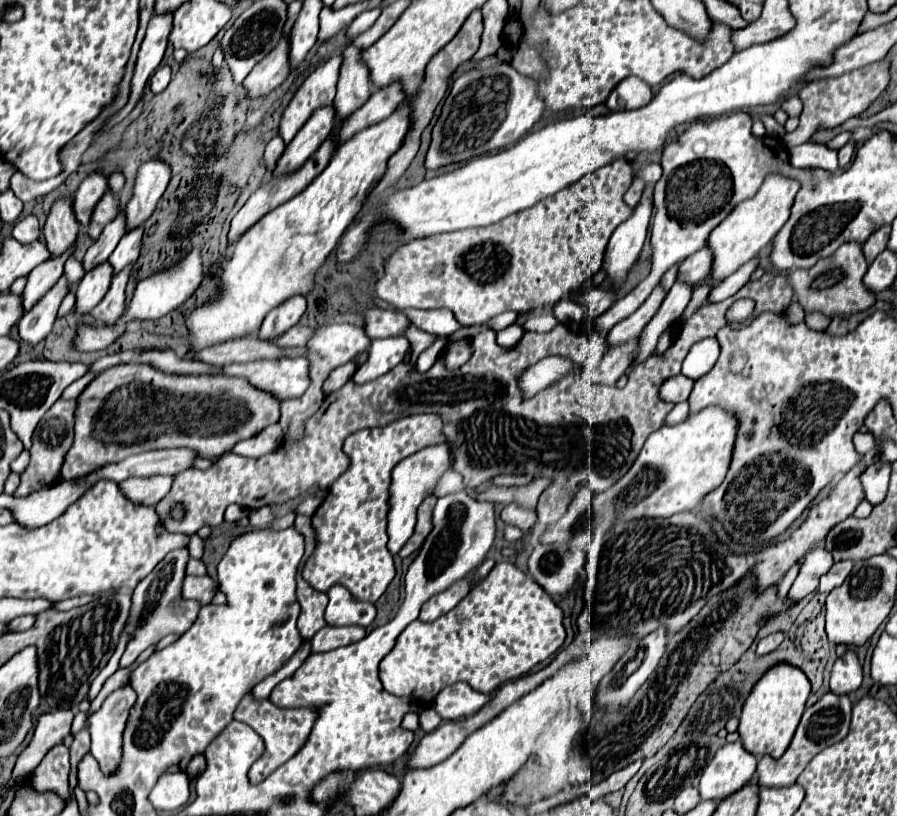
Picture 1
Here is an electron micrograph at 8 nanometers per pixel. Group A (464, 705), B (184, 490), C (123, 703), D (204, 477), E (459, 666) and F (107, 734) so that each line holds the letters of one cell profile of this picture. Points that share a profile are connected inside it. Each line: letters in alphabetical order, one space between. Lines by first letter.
A
B D
C F
E

